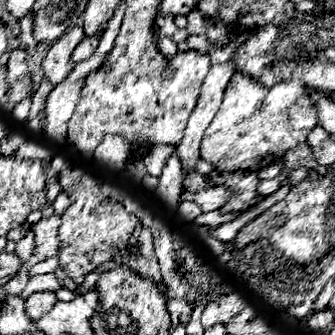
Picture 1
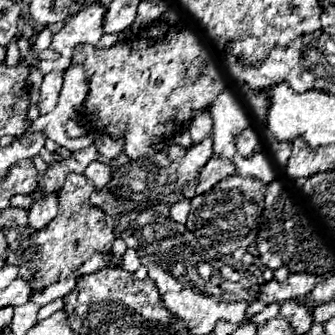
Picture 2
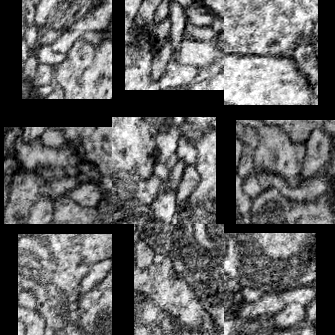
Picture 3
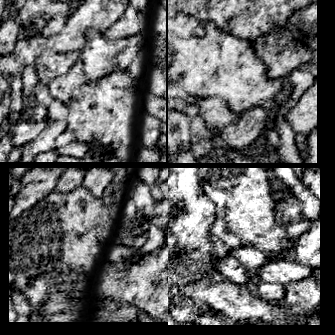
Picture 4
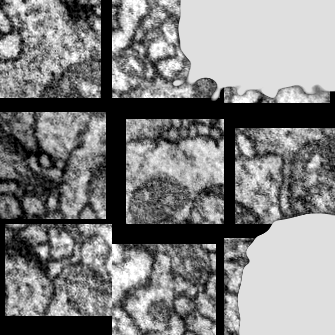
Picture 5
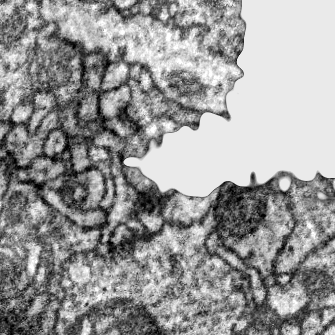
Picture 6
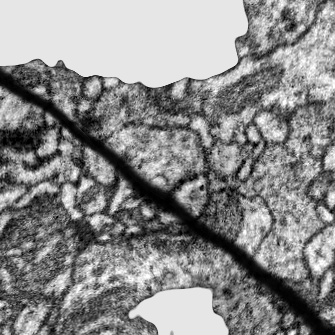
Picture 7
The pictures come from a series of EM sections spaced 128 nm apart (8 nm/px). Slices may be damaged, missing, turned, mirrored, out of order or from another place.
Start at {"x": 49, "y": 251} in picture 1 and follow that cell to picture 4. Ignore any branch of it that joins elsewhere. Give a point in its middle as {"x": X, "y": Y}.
{"x": 72, "y": 179}

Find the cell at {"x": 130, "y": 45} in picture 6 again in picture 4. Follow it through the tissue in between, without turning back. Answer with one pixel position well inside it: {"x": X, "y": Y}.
{"x": 215, "y": 66}

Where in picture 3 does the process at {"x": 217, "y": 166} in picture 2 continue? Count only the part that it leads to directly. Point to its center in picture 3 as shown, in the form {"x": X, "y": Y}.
{"x": 190, "y": 180}

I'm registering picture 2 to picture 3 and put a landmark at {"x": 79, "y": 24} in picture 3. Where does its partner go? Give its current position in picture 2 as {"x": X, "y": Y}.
{"x": 73, "y": 26}

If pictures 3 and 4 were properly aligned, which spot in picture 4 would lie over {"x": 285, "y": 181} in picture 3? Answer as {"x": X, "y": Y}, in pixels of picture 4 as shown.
{"x": 235, "y": 147}

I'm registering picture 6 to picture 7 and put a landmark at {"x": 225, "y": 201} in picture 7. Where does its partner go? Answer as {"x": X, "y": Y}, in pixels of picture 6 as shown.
{"x": 240, "y": 195}

